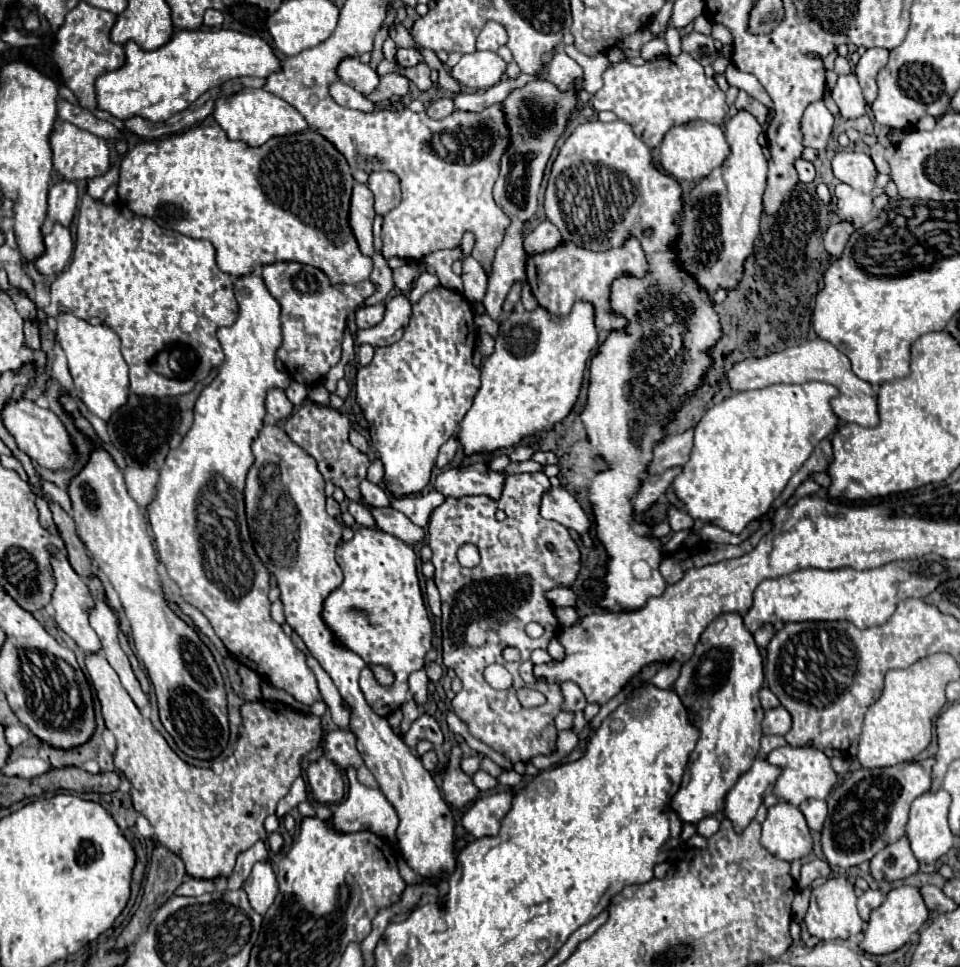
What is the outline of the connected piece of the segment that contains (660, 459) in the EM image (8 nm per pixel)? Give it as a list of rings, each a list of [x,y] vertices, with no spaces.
[[[692,430],[678,434],[678,436],[666,436],[662,442],[654,446],[654,458],[648,464],[648,474],[662,474],[668,468],[684,466],[686,458],[690,458],[692,450]]]

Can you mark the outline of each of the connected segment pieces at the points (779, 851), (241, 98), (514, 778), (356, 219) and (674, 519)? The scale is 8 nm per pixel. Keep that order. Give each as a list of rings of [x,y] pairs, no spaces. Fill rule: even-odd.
[[[780,802],[780,804],[772,806],[772,808],[768,808],[768,818],[762,824],[760,842],[770,854],[774,854],[776,858],[786,860],[786,862],[804,858],[804,856],[808,856],[812,852],[812,836],[810,836],[810,830],[806,826],[806,820],[804,820],[802,812],[796,806],[790,806],[788,802]]]
[[[242,88],[232,96],[218,98],[214,102],[212,116],[230,140],[240,140],[240,142],[246,142],[248,146],[262,146],[274,136],[288,136],[308,128],[306,120],[302,118],[302,114],[298,114],[298,110],[294,110],[282,98],[256,88]]]
[[[508,770],[508,772],[504,772],[504,774],[500,774],[500,776],[498,776],[498,782],[500,782],[502,786],[516,788],[516,786],[522,782],[522,776],[520,776],[520,774],[516,774],[514,770]]]
[[[356,184],[350,202],[350,226],[358,238],[362,252],[372,248],[372,222],[374,222],[374,194],[366,184]]]
[[[670,506],[670,508],[668,508],[668,524],[670,524],[672,532],[678,532],[678,530],[688,530],[688,528],[692,528],[694,520],[692,520],[686,512]]]

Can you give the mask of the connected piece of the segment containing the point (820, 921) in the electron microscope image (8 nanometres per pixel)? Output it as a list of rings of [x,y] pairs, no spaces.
[[[838,876],[838,878],[828,878],[826,884],[814,888],[810,894],[810,908],[806,912],[804,922],[808,932],[820,940],[838,940],[838,938],[844,940],[860,934],[864,928],[864,920],[858,916],[856,910],[854,886],[844,876]]]

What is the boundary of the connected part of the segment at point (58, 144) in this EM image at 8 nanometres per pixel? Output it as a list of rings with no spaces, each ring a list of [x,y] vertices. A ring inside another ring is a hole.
[[[62,122],[62,130],[50,136],[54,168],[66,180],[82,180],[104,176],[110,166],[110,152],[102,138],[86,132],[70,122]]]

